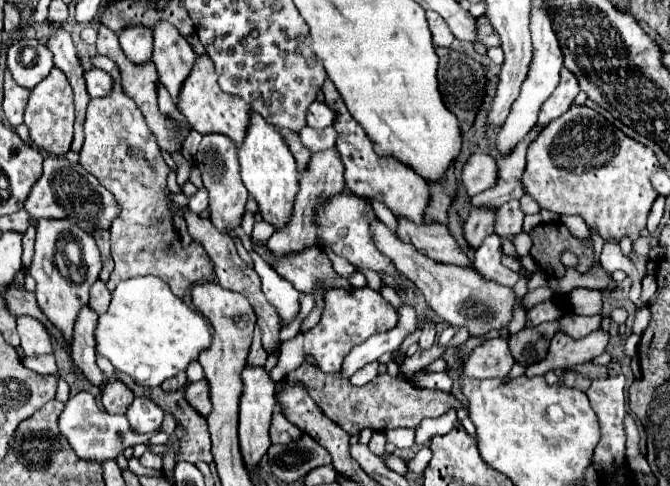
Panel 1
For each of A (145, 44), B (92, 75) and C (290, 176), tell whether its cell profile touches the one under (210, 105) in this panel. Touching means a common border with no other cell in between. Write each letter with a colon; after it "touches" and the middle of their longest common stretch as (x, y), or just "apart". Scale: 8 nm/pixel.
A: apart
B: apart
C: touches (246, 128)

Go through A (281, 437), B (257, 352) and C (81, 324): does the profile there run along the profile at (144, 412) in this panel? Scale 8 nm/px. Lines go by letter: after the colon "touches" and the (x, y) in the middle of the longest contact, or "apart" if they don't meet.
A: apart
B: apart
C: apart

